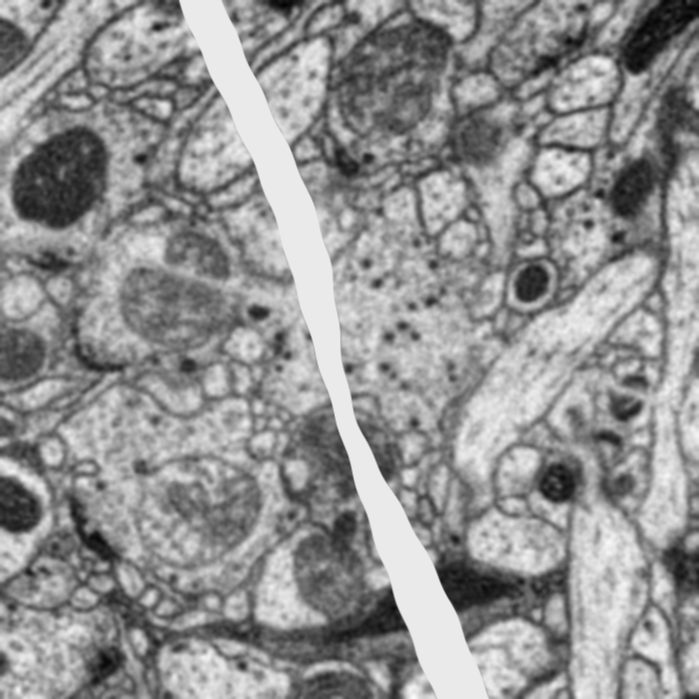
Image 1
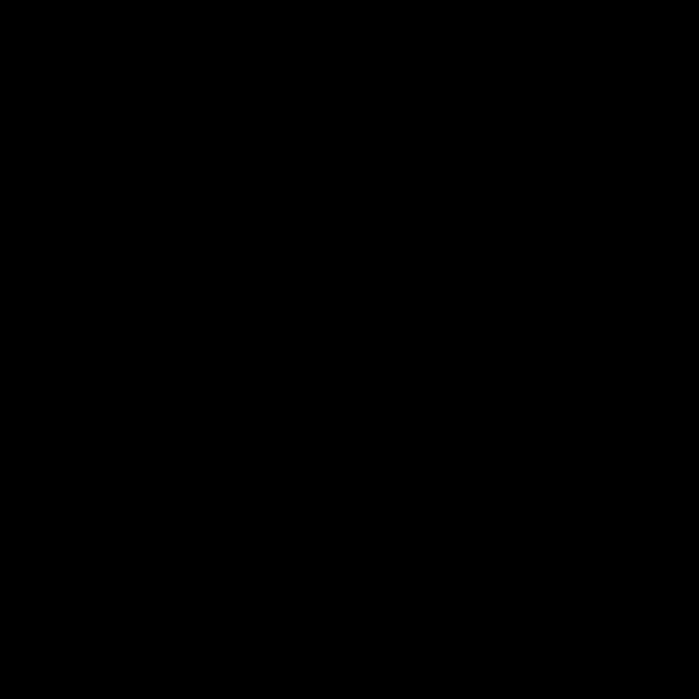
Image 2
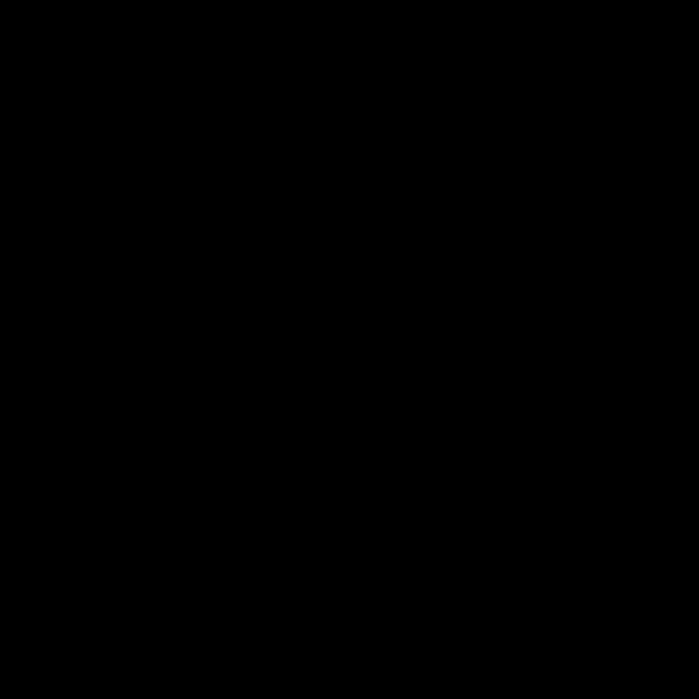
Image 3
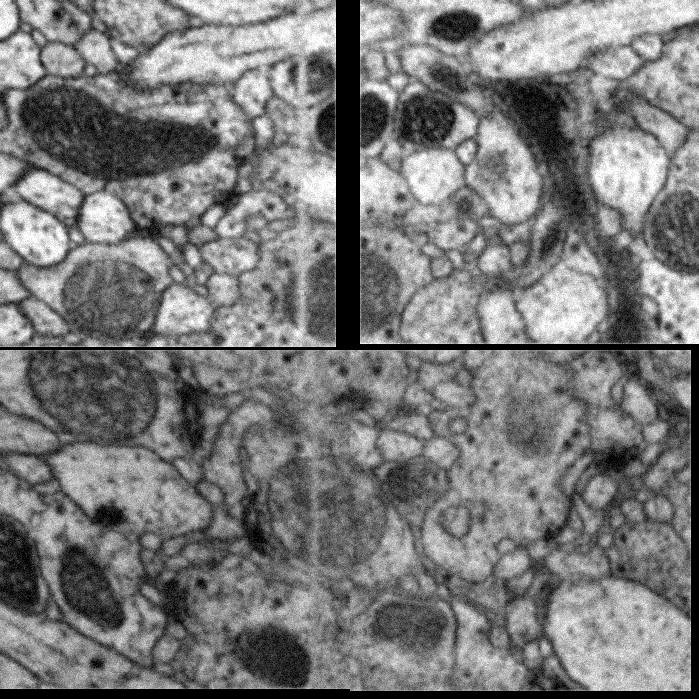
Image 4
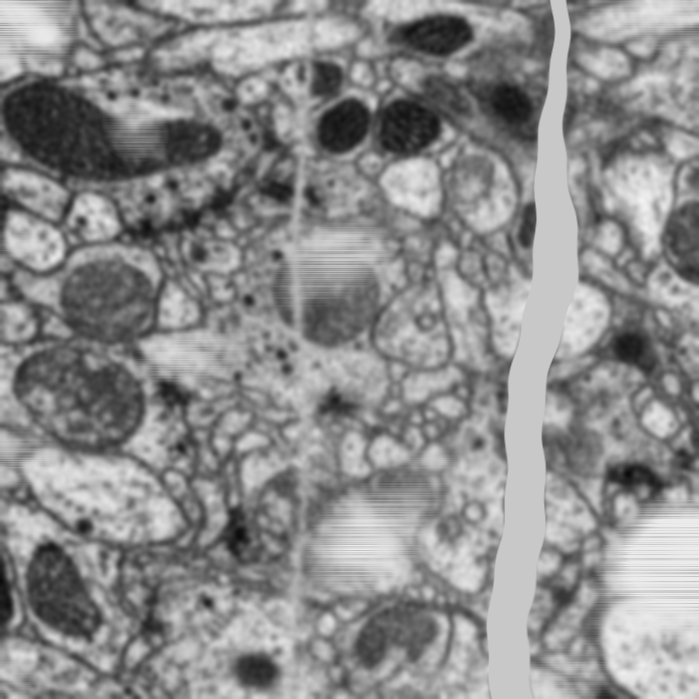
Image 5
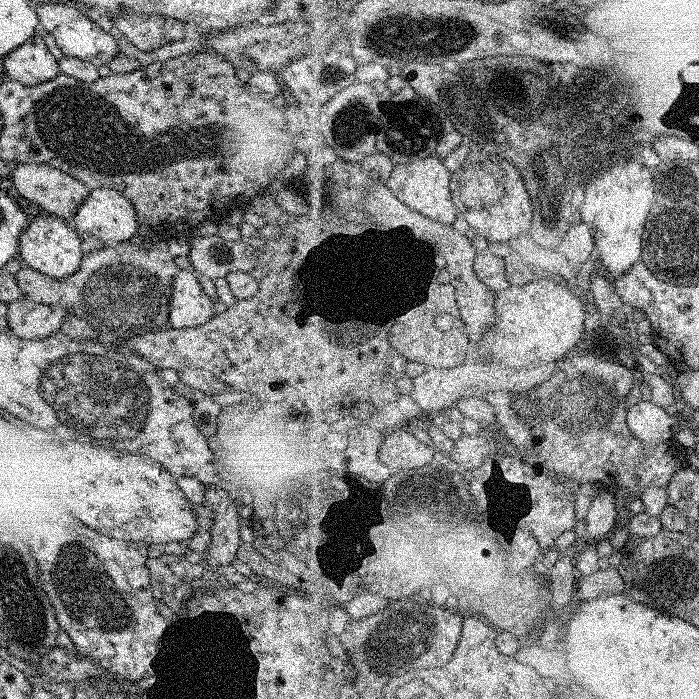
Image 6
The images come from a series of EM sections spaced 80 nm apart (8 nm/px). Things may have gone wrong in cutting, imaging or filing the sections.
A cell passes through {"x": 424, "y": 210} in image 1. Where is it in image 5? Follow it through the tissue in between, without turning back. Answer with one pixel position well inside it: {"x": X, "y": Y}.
{"x": 175, "y": 310}

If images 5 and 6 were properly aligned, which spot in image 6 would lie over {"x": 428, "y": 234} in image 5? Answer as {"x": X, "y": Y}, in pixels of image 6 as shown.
{"x": 440, "y": 235}

